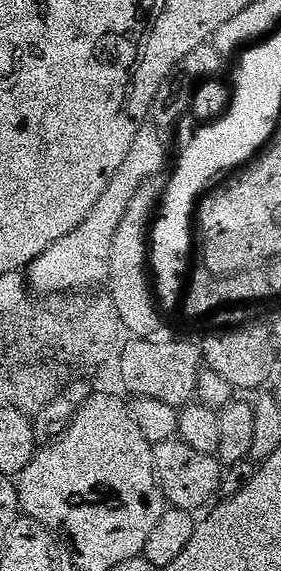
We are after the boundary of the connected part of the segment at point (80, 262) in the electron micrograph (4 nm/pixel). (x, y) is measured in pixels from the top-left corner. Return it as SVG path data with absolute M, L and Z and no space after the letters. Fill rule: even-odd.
M152 123L146 125L135 135L135 143L131 143L131 151L127 151L127 159L123 159L123 167L111 179L107 191L91 207L91 215L71 235L59 239L43 255L39 255L27 270L27 284L37 295L73 295L78 291L93 291L96 285L104 286L109 280L111 271L111 243L115 243L115 231L119 231L119 223L123 223L123 215L127 215L127 207L131 207L131 199L135 199L135 191L143 187L147 179L158 176L165 165L165 141L162 130Z

